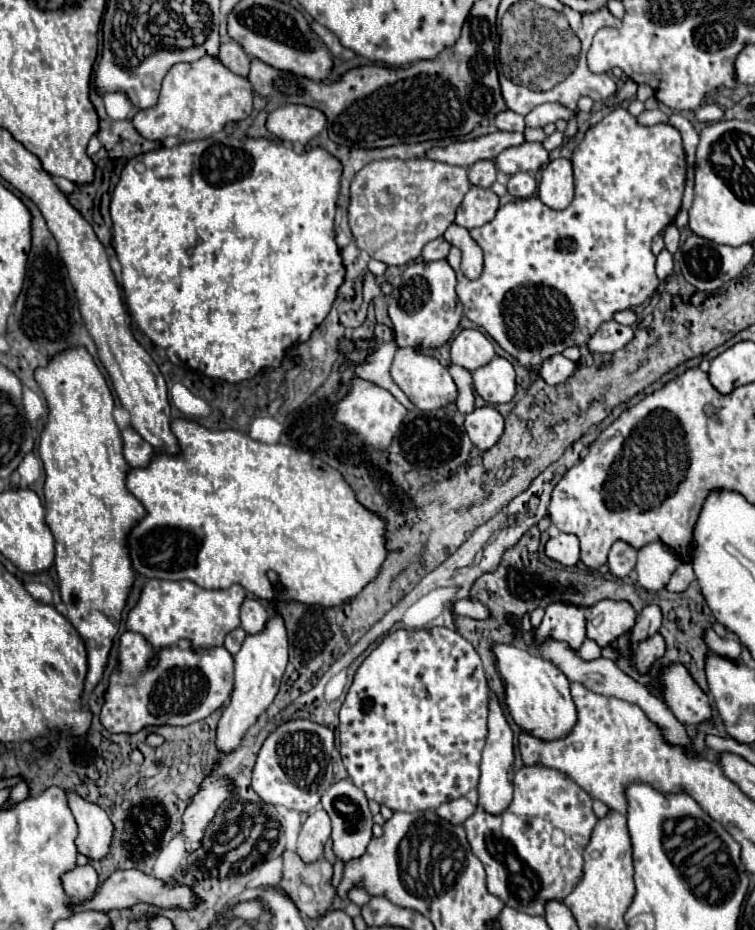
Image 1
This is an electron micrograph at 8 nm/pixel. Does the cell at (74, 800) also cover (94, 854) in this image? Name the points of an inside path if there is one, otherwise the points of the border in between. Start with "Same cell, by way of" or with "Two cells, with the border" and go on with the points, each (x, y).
Same cell, by way of (87, 827)

